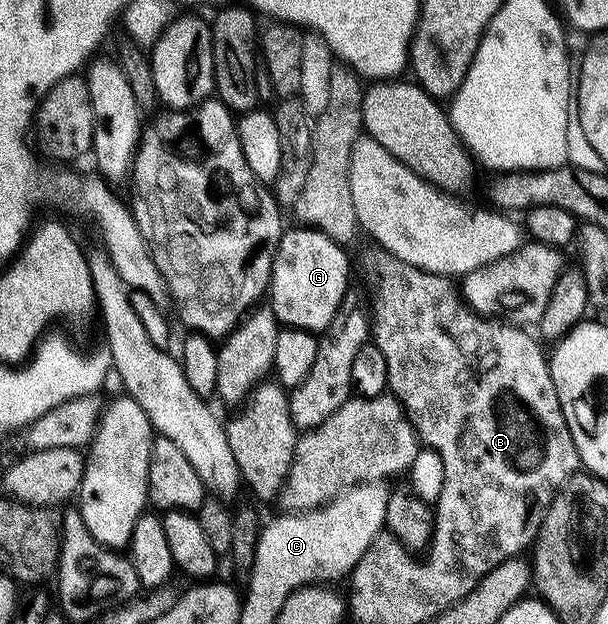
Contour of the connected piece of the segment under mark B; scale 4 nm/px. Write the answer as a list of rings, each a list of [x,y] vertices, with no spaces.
[[[372,245],[372,248],[361,257],[360,267],[364,271],[369,271],[376,282],[376,300],[373,303],[371,300],[370,303],[370,335],[376,347],[382,349],[382,357],[386,357],[387,390],[395,395],[404,407],[419,442],[427,450],[436,451],[438,457],[442,457],[444,479],[440,483],[440,498],[444,503],[456,503],[456,495],[448,495],[448,491],[472,491],[472,499],[476,499],[476,503],[484,499],[484,551],[488,551],[488,567],[494,569],[502,561],[517,558],[521,553],[527,552],[530,545],[535,544],[536,526],[543,520],[544,511],[550,506],[557,491],[580,467],[574,437],[570,437],[570,429],[566,425],[566,417],[558,401],[558,389],[554,389],[554,377],[548,368],[549,356],[536,344],[537,336],[527,335],[524,332],[527,330],[523,326],[500,317],[477,315],[464,302],[457,284],[455,287],[452,284],[455,282],[447,275],[435,275],[409,263],[403,263],[379,245]]]

